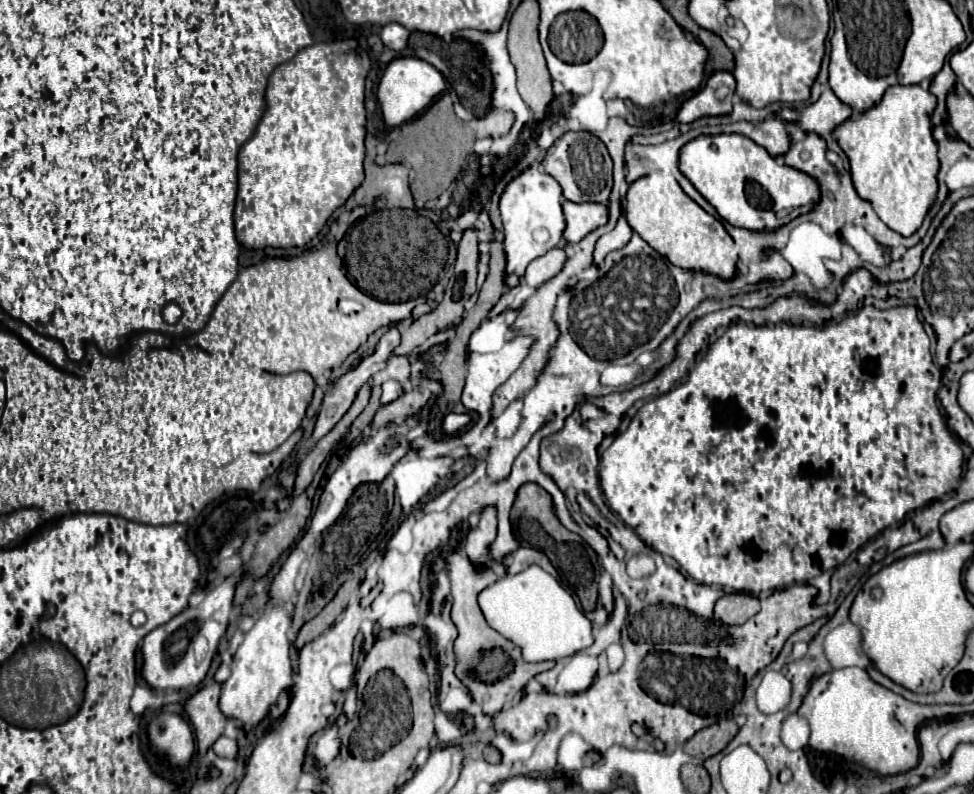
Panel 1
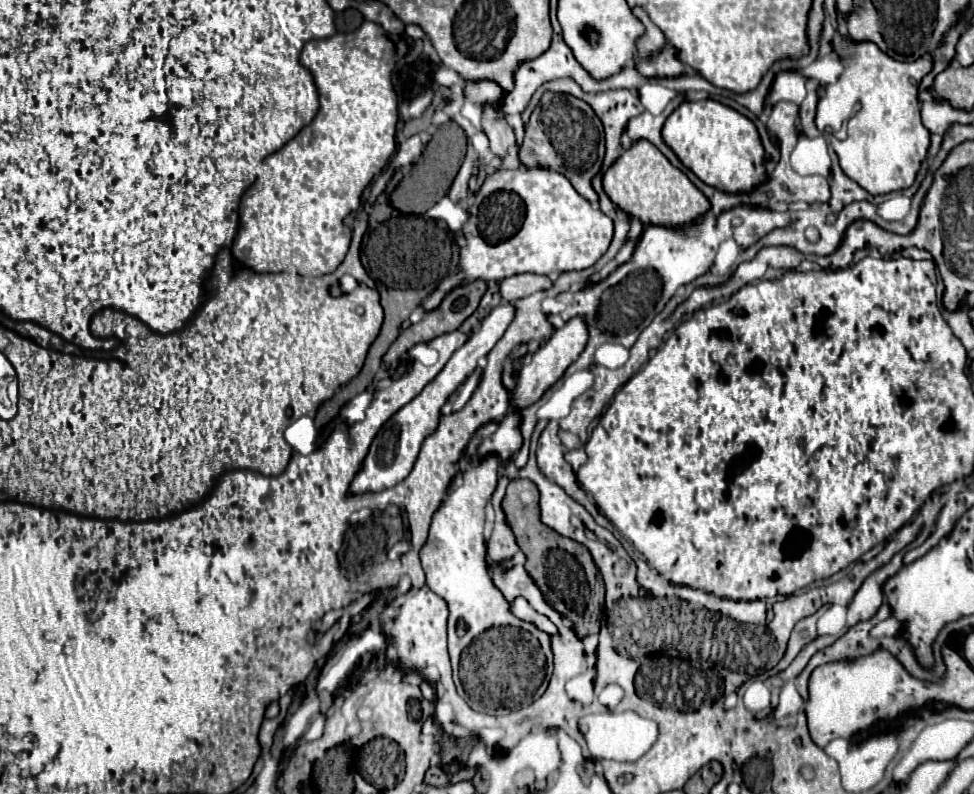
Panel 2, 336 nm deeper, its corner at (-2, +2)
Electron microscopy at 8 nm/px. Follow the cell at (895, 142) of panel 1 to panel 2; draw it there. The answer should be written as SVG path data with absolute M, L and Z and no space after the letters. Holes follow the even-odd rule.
M840 35L840 45L832 41L832 49L840 55L844 71L836 83L824 87L818 99L816 127L824 131L826 127L848 123L846 141L838 141L832 135L828 135L828 141L840 159L842 171L854 177L858 185L866 185L870 193L884 195L910 187L930 145L930 133L926 133L920 121L918 85L932 69L932 59L920 57L912 63L896 61L876 43L852 41L848 35ZM856 103L860 103L862 109L852 113Z

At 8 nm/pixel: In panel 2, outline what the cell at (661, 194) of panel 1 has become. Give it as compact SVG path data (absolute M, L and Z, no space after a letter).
M646 139L632 143L606 169L602 187L618 209L640 217L644 225L688 225L710 209L704 193Z

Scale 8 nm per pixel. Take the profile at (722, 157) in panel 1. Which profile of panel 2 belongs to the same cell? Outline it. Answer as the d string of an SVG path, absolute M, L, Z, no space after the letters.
M714 99L682 101L666 119L662 127L662 139L690 171L720 191L746 191L766 177L764 149L756 125L736 109Z

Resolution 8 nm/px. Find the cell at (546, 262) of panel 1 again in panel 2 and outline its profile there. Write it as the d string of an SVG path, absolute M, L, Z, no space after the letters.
M522 273L522 275L514 275L514 277L508 277L506 281L502 281L500 283L500 295L502 295L502 301L514 303L516 299L528 297L536 291L544 291L550 287L552 287L552 281L546 275Z

